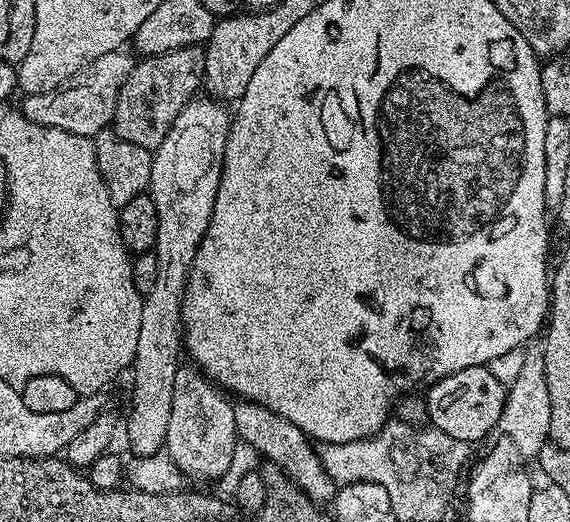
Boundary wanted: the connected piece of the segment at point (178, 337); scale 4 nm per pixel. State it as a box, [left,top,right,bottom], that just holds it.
[126,96,232,458]

